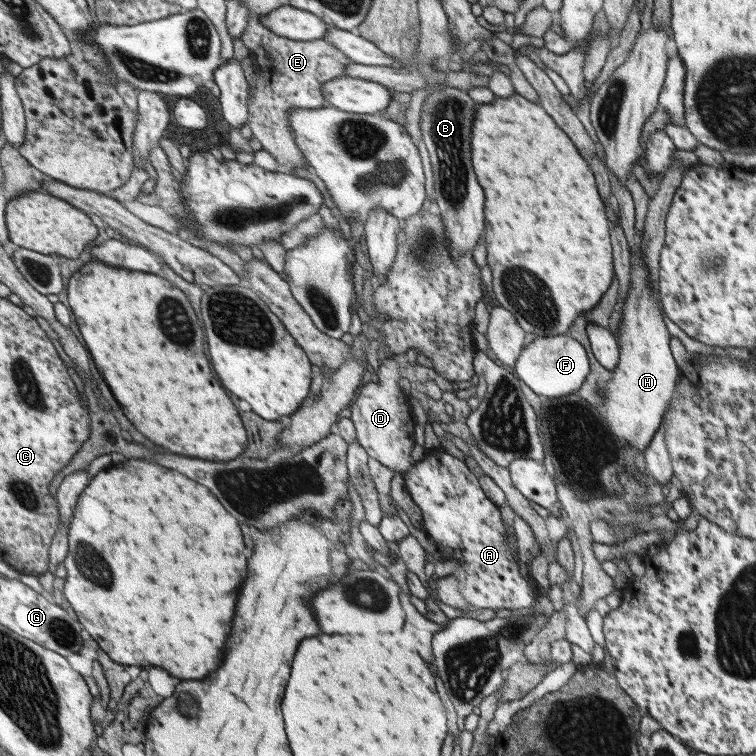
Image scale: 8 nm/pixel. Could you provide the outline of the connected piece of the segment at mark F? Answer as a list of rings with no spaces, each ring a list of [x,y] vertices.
[[[567,333],[536,337],[521,349],[512,367],[518,380],[524,382],[537,396],[557,398],[575,394],[583,384],[589,372],[589,354]]]

